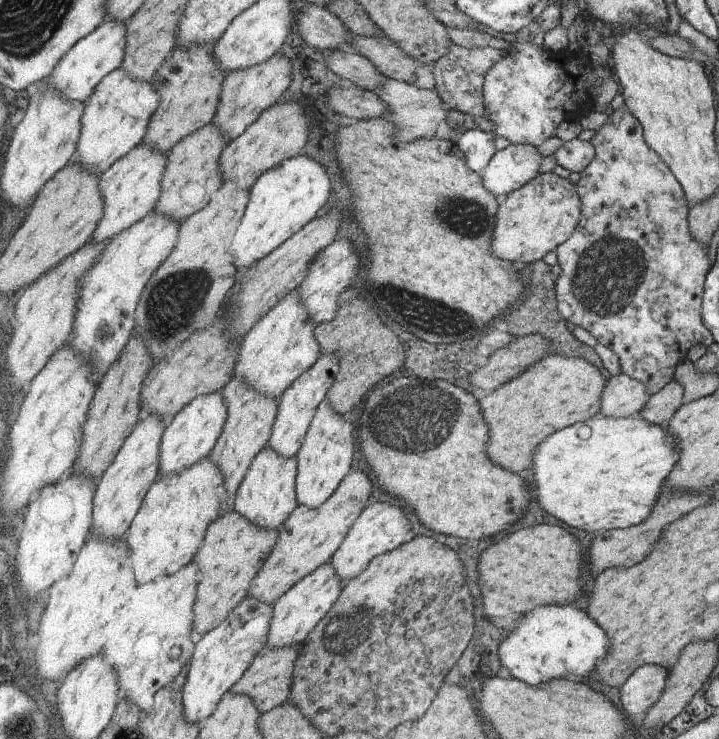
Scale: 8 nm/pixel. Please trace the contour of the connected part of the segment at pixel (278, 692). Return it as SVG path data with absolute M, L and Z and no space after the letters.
M297 644L281 646L281 648L265 647L261 650L259 656L254 658L251 668L245 672L245 676L233 686L231 691L235 694L251 696L263 713L287 703L291 698L293 682L295 682L295 668L297 668L297 660L299 660L299 654L301 654L300 649L301 645Z

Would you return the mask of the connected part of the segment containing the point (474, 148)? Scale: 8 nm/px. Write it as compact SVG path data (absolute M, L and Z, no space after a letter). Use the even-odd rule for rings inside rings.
M478 128L467 131L459 138L457 145L465 154L467 158L467 166L475 172L484 171L489 162L493 160L493 156L497 154L495 148L495 138L497 134L495 131L483 132Z

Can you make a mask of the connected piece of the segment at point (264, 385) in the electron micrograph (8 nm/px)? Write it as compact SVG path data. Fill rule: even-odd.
M297 289L269 310L244 338L235 375L243 376L257 392L281 398L285 391L313 366L321 356L321 342L315 336L317 322L309 316Z

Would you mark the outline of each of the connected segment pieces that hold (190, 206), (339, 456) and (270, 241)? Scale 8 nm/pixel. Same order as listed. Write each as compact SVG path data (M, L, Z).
M211 122L177 143L169 152L167 168L163 175L162 193L154 212L161 216L169 216L175 222L183 222L212 202L212 196L224 184L221 156L231 142L231 138L225 136L214 122Z
M326 398L317 409L309 434L305 437L302 449L298 452L299 476L297 476L297 498L299 505L319 508L337 492L344 478L353 469L353 456L359 448L358 429L351 422L337 414Z
M306 155L283 160L281 164L264 172L252 186L251 202L234 240L233 260L239 272L253 267L316 219L329 196L331 180L327 170Z

